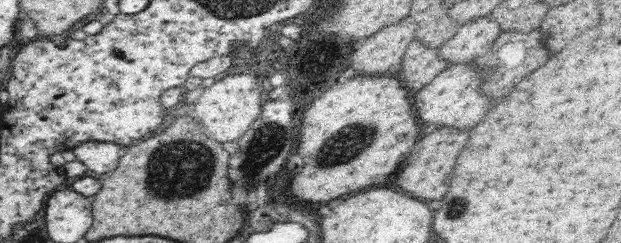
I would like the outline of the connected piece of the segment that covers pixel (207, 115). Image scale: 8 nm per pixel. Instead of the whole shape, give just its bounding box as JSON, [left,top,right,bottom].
[192,72,265,144]

